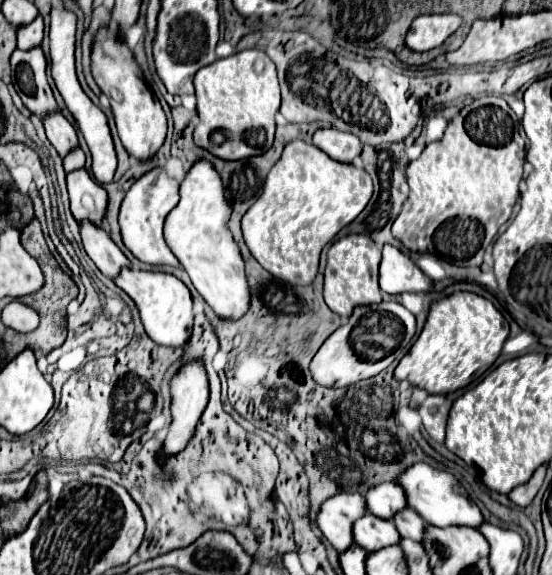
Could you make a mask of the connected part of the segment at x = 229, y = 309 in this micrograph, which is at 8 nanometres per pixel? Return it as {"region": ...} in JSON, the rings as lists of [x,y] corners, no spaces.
{"region":[[[197,159],[185,175],[179,195],[181,201],[177,203],[177,211],[171,211],[169,219],[165,221],[165,241],[181,261],[183,269],[191,277],[191,283],[207,301],[207,305],[221,319],[237,321],[245,315],[245,311],[249,311],[251,291],[245,275],[245,261],[227,227],[231,203],[225,197],[221,175],[217,175],[209,161]]]}

